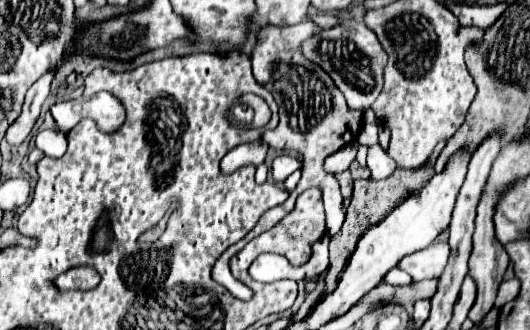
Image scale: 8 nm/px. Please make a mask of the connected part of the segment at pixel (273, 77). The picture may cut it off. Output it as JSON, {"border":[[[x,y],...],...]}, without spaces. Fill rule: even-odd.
{"border":[[[301,22],[297,26],[265,26],[257,32],[257,44],[251,52],[251,66],[253,66],[253,76],[255,80],[265,86],[275,102],[279,104],[279,126],[273,130],[267,130],[263,134],[263,142],[275,150],[297,150],[301,154],[302,176],[295,190],[289,192],[289,198],[279,206],[267,210],[257,226],[237,244],[231,246],[231,252],[221,254],[221,258],[217,260],[217,264],[213,266],[213,280],[219,282],[221,286],[225,286],[235,298],[251,298],[251,290],[239,282],[237,278],[233,278],[231,270],[229,270],[229,260],[245,248],[245,244],[249,240],[253,240],[255,236],[263,234],[265,230],[273,228],[287,212],[291,212],[295,206],[297,196],[301,192],[311,187],[321,188],[323,202],[325,202],[325,222],[327,222],[327,236],[329,232],[339,232],[341,228],[341,220],[343,220],[343,196],[341,195],[340,186],[335,176],[327,173],[323,168],[323,160],[337,152],[339,148],[343,148],[347,144],[345,134],[349,130],[349,142],[355,140],[355,136],[361,130],[361,120],[363,114],[361,110],[349,110],[349,106],[345,104],[345,98],[341,94],[341,90],[333,84],[333,80],[313,62],[305,60],[305,56],[299,50],[299,44],[313,36],[315,32],[319,32],[319,28],[313,22]]]}

